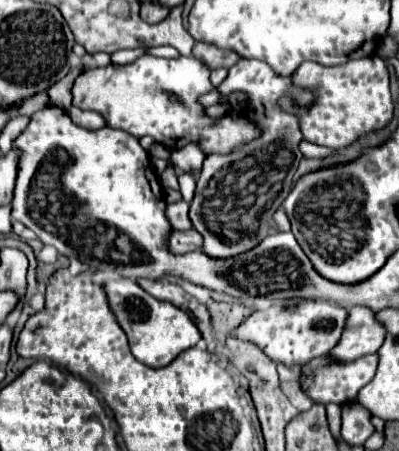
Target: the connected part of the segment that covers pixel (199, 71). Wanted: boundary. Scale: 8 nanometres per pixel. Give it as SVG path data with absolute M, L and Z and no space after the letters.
M144 55L128 65L108 65L80 73L72 87L72 103L84 111L96 111L112 129L122 129L136 139L150 135L156 143L168 149L180 149L188 143L198 143L204 155L230 155L252 139L262 135L258 123L246 115L210 117L198 103L198 97L212 91L210 71L192 57L162 59Z

